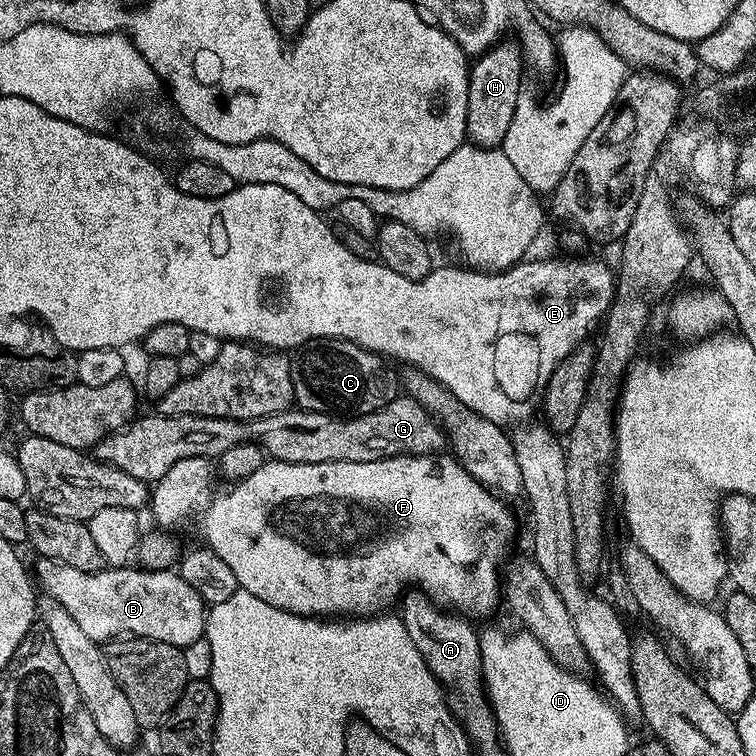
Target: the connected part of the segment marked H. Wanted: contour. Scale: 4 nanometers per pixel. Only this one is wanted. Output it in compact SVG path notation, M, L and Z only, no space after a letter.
M504 38L486 49L481 56L471 61L468 74L468 109L466 110L467 139L479 148L501 147L506 138L506 130L510 130L510 118L514 118L514 106L518 106L518 98L522 91L520 75L526 69L526 61L522 49L515 39Z

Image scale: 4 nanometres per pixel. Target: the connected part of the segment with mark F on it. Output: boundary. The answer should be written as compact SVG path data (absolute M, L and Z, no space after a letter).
M445 454L427 456L391 456L385 460L375 460L374 462L338 462L331 460L330 462L318 462L317 464L287 464L281 460L269 463L266 472L269 472L268 480L272 483L272 496L220 496L213 504L208 504L208 475L213 470L212 460L183 460L182 462L174 462L174 466L170 466L170 470L166 470L166 474L162 474L160 480L155 481L154 487L150 492L150 509L152 508L152 516L157 520L159 527L164 530L176 530L179 524L184 524L192 515L195 514L199 508L204 508L204 513L200 516L200 536L205 545L211 548L212 551L218 554L218 558L222 558L222 562L226 562L226 566L230 566L230 570L234 570L234 578L237 585L243 591L249 592L254 598L262 598L262 602L270 602L270 606L278 606L287 612L293 612L299 616L315 616L317 618L359 618L361 616L374 616L383 613L385 610L397 603L401 599L402 593L409 586L415 586L419 591L425 592L433 602L443 606L448 610L455 610L460 614L472 614L468 612L488 612L496 604L496 599L500 600L502 596L502 568L500 572L500 559L504 556L504 547L512 540L512 535L516 532L516 520L512 517L512 512L507 508L505 501L501 499L497 493L493 492L491 488L485 488L484 485L479 484L477 480L472 477L470 473L464 468L463 464L457 462L451 455L444 456Z

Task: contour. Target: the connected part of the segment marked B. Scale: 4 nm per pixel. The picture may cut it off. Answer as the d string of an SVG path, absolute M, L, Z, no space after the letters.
M43 558L35 561L36 572L34 568L34 576L38 581L39 587L45 588L47 595L55 599L62 607L66 608L67 613L78 622L79 628L97 642L107 642L117 638L131 638L141 636L147 640L157 640L158 642L166 642L170 646L183 650L186 646L190 646L190 642L198 642L204 639L204 622L206 619L206 605L204 600L198 594L198 590L194 590L194 586L190 586L190 582L186 582L176 570L141 570L139 567L133 566L105 566L98 572L87 572L86 570L74 570L74 566L66 566L66 562L58 562L57 560L46 560Z

